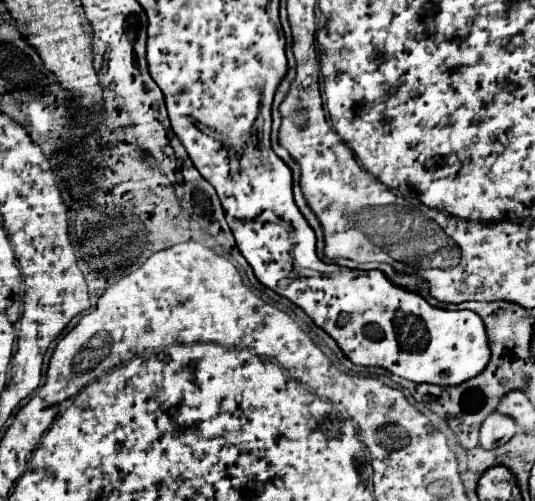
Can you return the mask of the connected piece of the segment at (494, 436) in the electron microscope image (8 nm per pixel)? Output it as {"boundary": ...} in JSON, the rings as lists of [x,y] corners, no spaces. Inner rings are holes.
{"boundary":[[[494,410],[480,426],[480,446],[482,448],[496,448],[508,442],[516,432],[516,422],[508,414],[500,414]]]}

